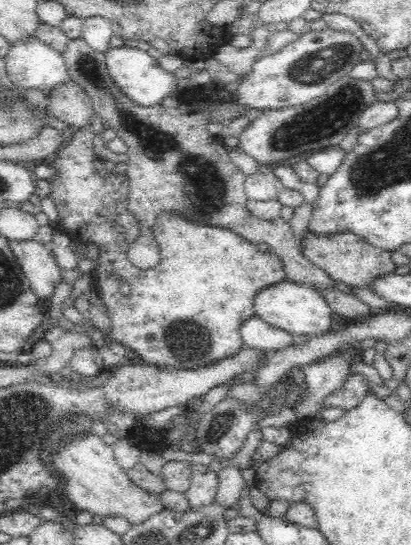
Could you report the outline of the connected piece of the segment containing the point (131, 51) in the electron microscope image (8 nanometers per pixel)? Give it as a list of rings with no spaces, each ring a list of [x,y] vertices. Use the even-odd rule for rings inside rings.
[[[114,47],[105,53],[108,76],[133,103],[143,107],[161,104],[166,95],[177,94],[176,77],[166,72],[147,52],[132,47]]]

